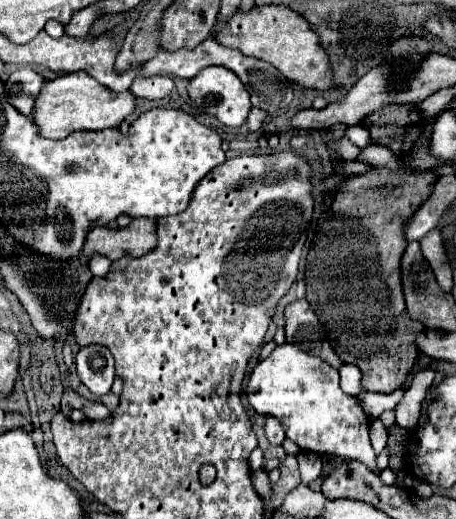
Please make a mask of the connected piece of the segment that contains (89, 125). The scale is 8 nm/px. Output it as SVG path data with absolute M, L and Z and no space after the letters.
M86 71L62 75L46 83L46 87L38 95L34 123L38 131L50 139L64 139L72 131L104 131L118 129L122 121L126 121L136 111L136 97L132 91L114 93L102 87L94 77Z

